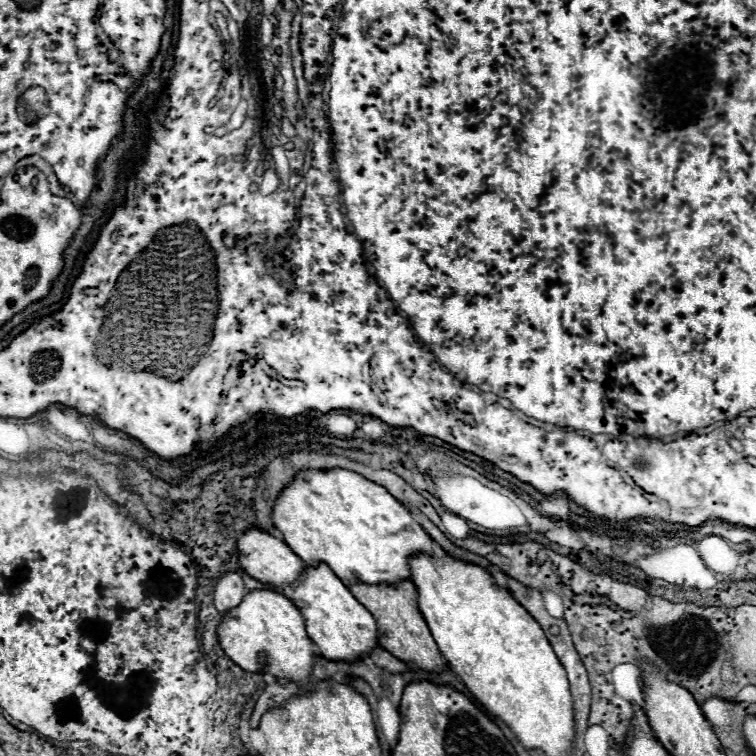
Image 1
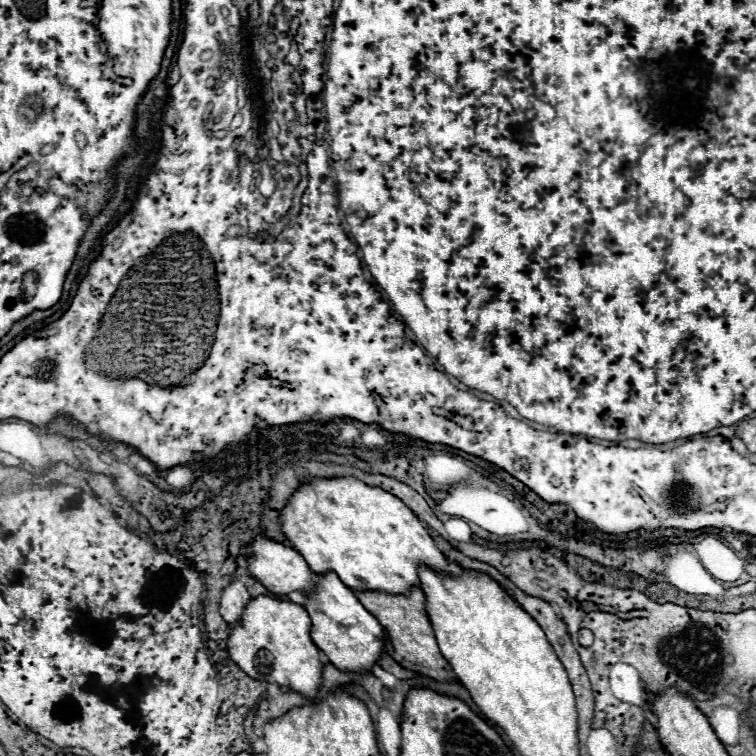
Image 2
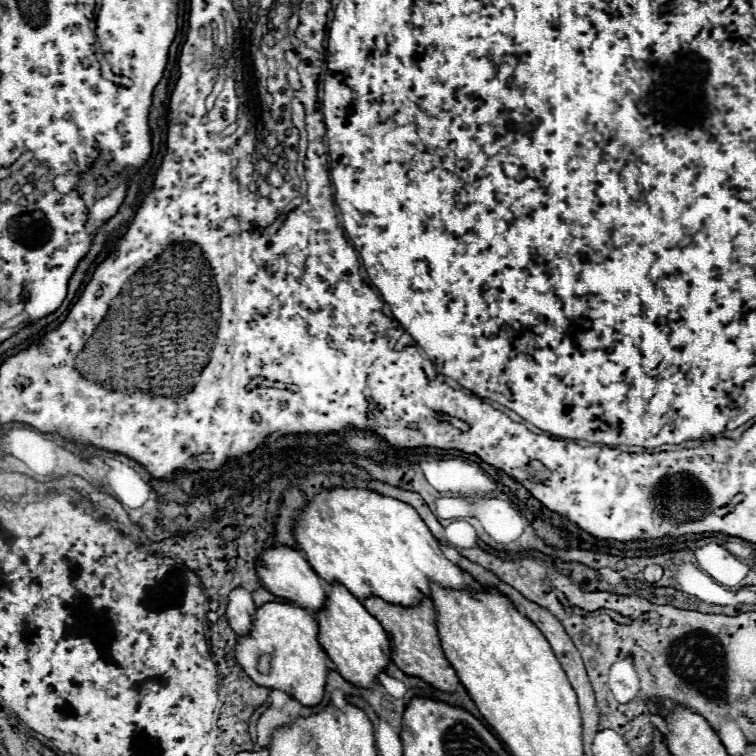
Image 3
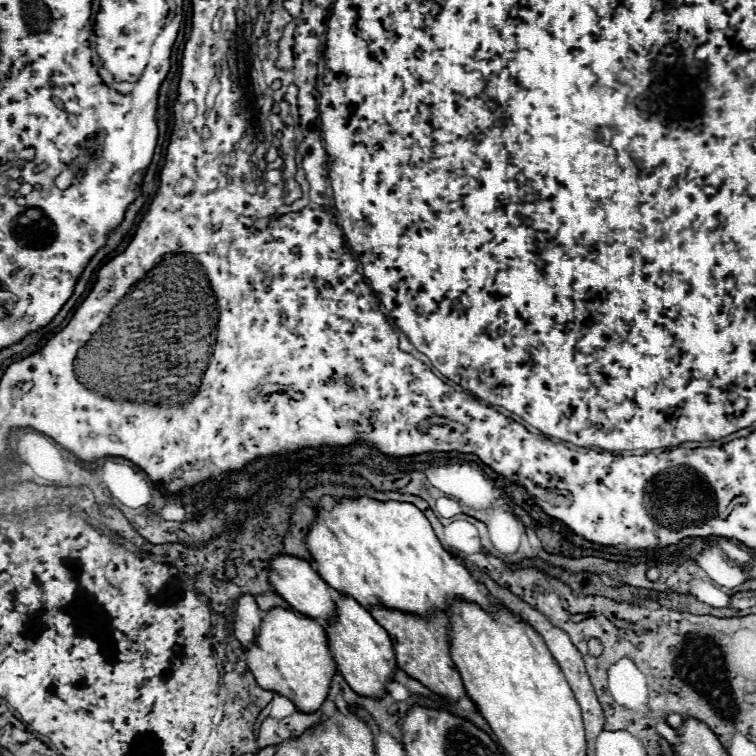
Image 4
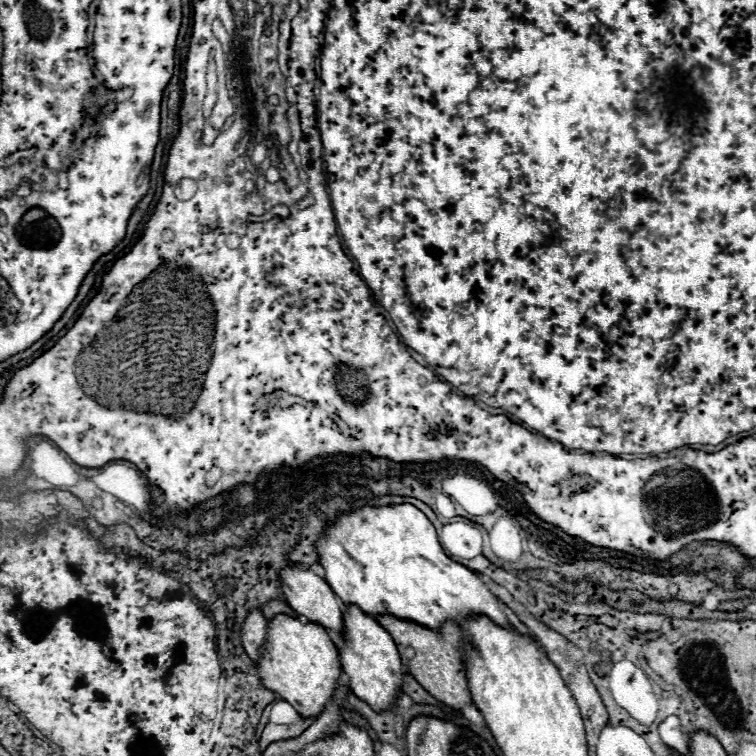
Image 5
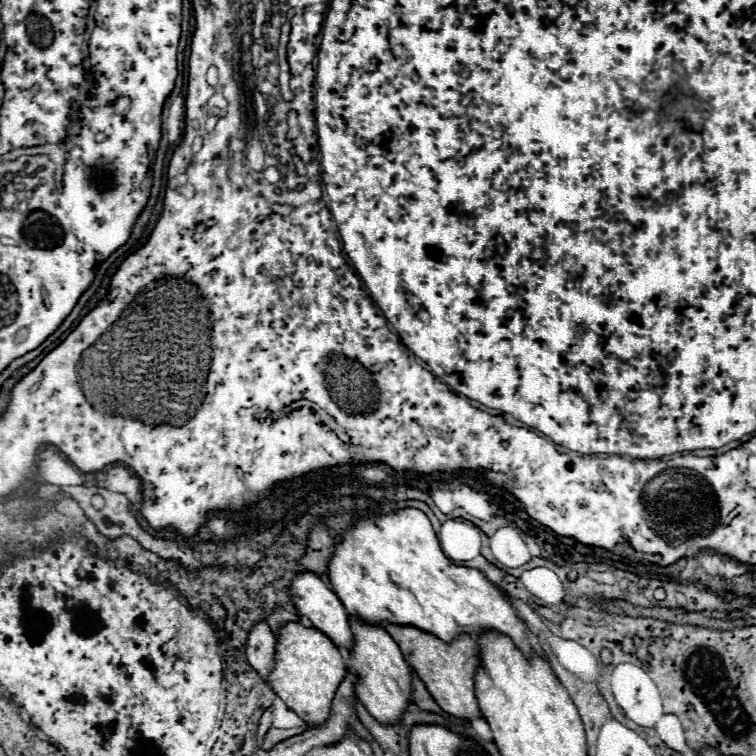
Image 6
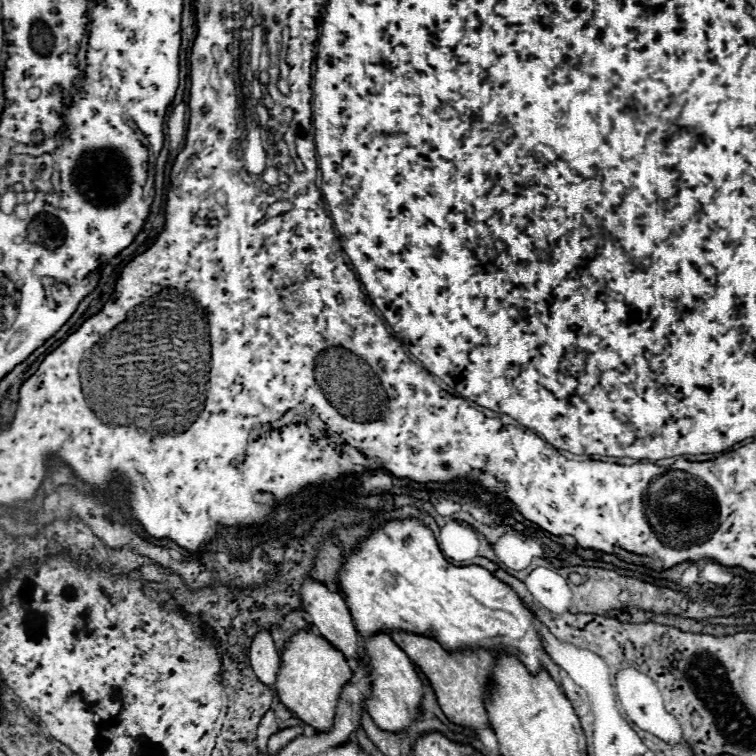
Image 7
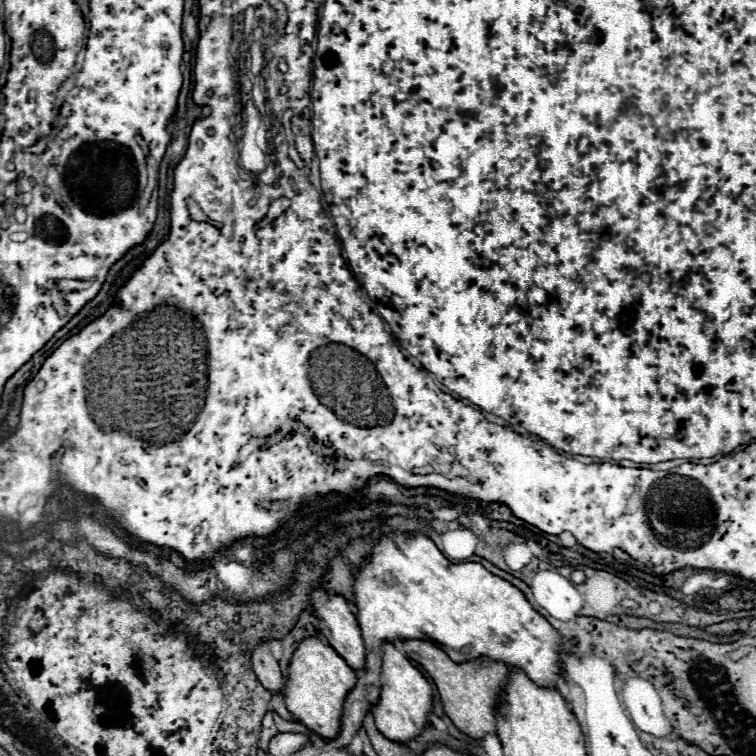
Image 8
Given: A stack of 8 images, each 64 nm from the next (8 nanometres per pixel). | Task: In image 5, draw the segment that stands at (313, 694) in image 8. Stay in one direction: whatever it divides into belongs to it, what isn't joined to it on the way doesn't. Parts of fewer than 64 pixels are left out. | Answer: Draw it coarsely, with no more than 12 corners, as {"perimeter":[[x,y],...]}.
{"perimeter":[[278,614],[256,668],[262,684],[316,718],[342,674],[314,622]]}

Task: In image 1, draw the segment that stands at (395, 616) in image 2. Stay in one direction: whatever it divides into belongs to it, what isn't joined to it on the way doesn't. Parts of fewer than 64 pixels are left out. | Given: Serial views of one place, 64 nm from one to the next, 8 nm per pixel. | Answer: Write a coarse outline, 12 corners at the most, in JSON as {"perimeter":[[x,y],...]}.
{"perimeter":[[410,580],[348,588],[376,618],[378,642],[432,674],[446,660]]}

